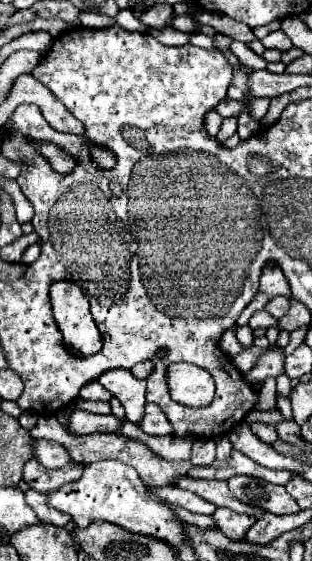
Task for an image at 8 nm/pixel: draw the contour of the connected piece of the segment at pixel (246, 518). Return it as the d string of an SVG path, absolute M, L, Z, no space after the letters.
M217 508L215 514L213 514L217 526L221 528L221 532L225 536L229 536L231 540L237 540L241 538L255 522L253 516L249 514L237 514L237 512L231 512L229 508Z

